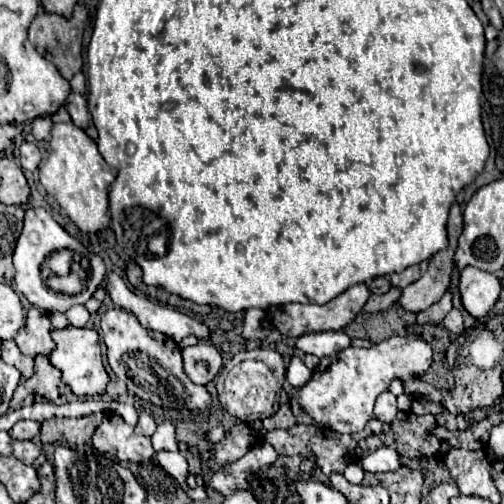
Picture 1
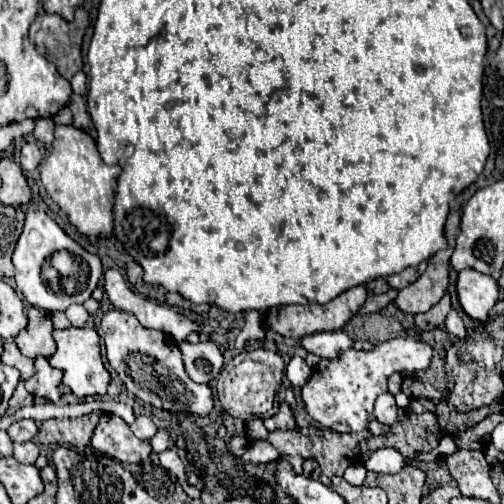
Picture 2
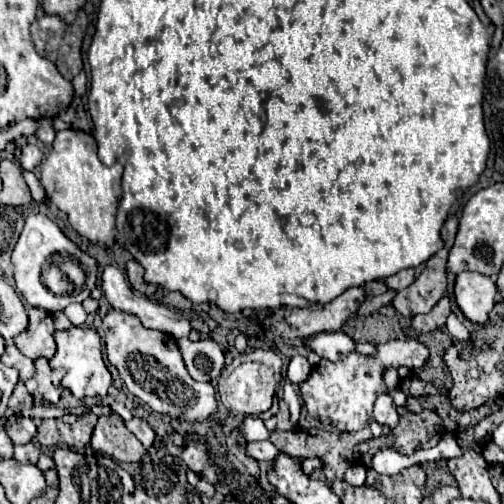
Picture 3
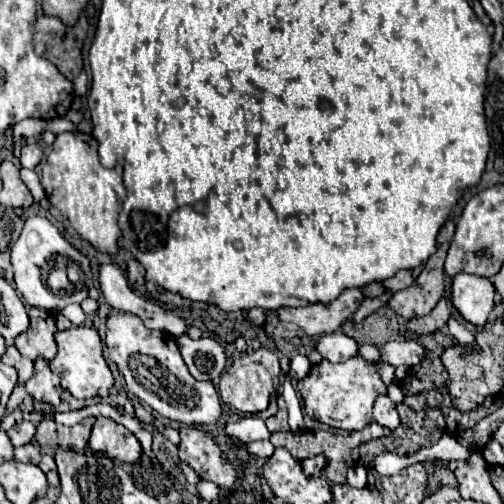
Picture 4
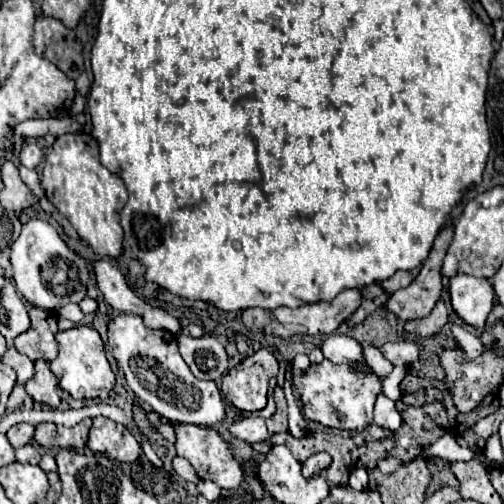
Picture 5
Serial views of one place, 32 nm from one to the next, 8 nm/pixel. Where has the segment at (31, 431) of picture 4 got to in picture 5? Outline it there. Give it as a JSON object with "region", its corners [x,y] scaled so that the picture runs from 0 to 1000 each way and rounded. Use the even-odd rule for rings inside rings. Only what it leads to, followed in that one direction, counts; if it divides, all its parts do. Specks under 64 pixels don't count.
{"region":[[[52,837],[32,841],[32,845],[24,845],[16,853],[16,873],[20,873],[20,881],[28,889],[40,889],[40,885],[63,877],[63,865],[67,865],[67,845],[63,841],[52,841]]]}

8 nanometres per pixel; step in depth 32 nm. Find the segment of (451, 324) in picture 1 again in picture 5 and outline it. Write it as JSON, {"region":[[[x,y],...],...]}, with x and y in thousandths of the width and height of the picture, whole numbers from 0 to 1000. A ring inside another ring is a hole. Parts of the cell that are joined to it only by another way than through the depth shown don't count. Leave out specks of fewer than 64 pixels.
{"region":[[[893,643],[893,655],[897,655],[897,667],[905,671],[905,679],[913,683],[913,690],[921,690],[921,698],[925,698],[933,710],[944,710],[948,702],[960,698],[960,687],[952,683],[952,675],[948,675],[937,659],[921,655],[921,651],[909,647],[909,643]]]}

